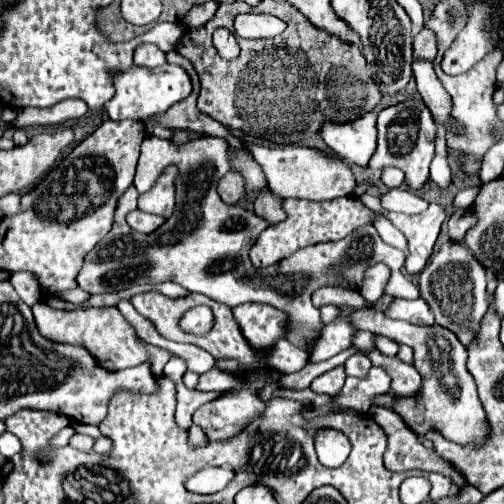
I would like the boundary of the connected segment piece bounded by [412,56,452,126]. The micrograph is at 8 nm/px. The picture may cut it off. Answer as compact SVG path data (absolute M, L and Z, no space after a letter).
M414 56L412 72L416 78L416 88L422 94L422 100L426 102L430 112L438 118L438 122L444 126L444 122L450 118L452 102L448 98L448 92L444 90L444 86L436 78L432 60L422 60L422 58Z

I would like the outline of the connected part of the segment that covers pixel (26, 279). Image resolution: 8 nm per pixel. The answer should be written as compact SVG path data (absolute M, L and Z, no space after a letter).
M29 272L14 273L14 276L10 278L12 286L16 288L18 296L32 307L41 298L41 289L36 277Z

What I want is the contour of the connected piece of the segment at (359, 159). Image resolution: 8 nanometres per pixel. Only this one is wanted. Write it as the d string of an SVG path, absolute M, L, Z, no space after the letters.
M376 110L348 124L326 122L320 130L322 140L342 160L366 168L376 150Z

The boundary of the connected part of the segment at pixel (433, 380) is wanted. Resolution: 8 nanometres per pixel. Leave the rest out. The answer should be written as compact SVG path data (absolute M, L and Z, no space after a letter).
M364 308L354 312L352 320L358 330L360 328L370 330L370 332L388 336L398 344L410 346L414 350L414 366L422 376L422 390L414 398L394 400L392 394L384 394L374 400L376 406L392 408L394 412L398 412L406 420L406 424L420 436L424 436L428 430L438 430L444 438L462 446L464 444L482 446L488 440L490 426L488 426L484 408L478 400L474 378L466 370L466 348L460 344L456 336L452 336L450 330L438 324L412 326L408 322L390 320L390 318L384 318L384 314L374 308Z

